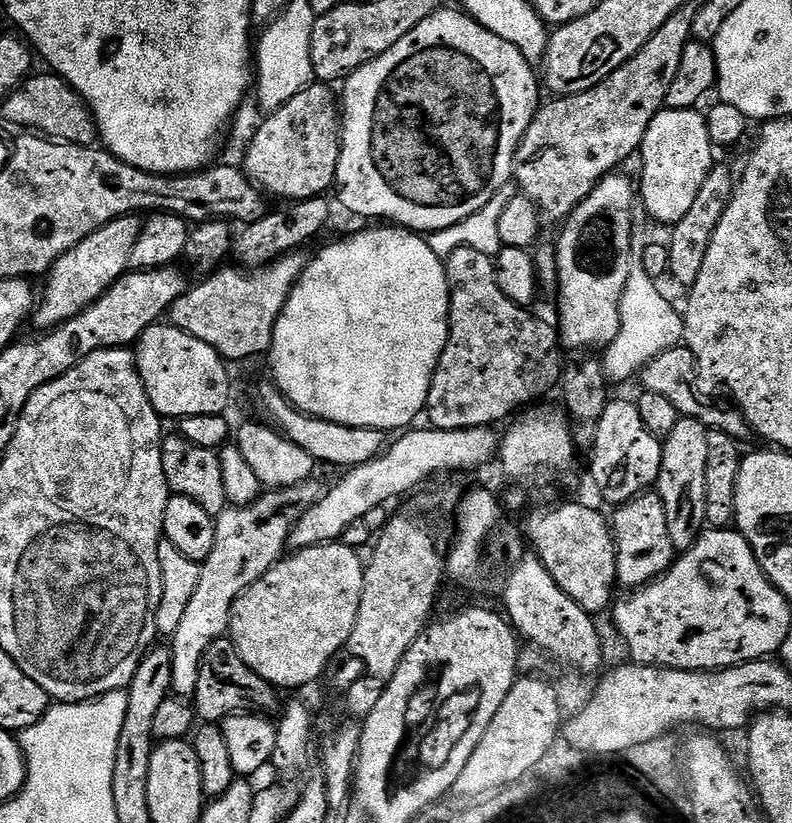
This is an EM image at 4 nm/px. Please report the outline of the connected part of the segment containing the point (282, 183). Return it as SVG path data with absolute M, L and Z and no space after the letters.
M313 82L303 88L286 106L271 113L268 120L252 136L248 144L248 153L244 156L242 167L265 193L273 197L281 196L281 201L295 202L312 200L315 196L324 196L335 185L338 158L342 143L342 108L338 96L331 92L329 85L324 82Z

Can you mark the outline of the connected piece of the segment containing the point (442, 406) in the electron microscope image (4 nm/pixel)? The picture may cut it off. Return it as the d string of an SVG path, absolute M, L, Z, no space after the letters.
M459 248L446 257L444 269L448 275L448 341L438 358L438 366L430 382L426 405L427 423L440 432L496 426L499 420L509 415L508 420L517 410L527 409L543 401L540 399L555 384L557 387L561 383L560 338L553 325L551 328L546 321L531 316L528 313L531 311L525 305L510 302L510 298L502 294L493 257L479 250Z

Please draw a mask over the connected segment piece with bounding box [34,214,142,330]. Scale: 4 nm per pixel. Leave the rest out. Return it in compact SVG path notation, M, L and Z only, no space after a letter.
M139 215L114 218L53 262L43 281L45 292L42 292L42 299L34 309L34 321L40 330L54 329L82 314L95 300L102 298L105 290L119 276L129 271L130 253L134 250L134 242L138 242L141 227Z

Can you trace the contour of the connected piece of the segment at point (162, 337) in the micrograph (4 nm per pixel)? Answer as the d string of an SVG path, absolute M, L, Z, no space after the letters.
M170 322L152 324L140 335L140 339L134 345L134 351L136 369L142 378L142 386L161 418L168 416L183 418L198 414L223 416L229 411L228 403L232 400L232 380L228 377L229 365L224 357L217 354L210 346L206 346L206 342L198 342L194 334L186 334L186 330L175 328Z

